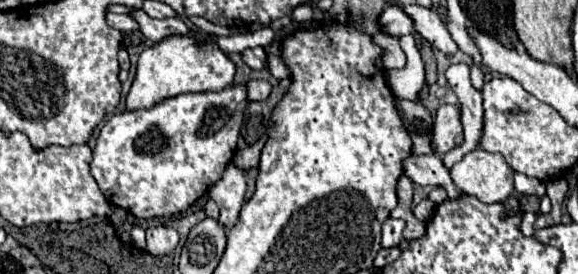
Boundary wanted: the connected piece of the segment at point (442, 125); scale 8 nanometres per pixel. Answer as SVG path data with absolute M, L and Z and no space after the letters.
M441 105L437 109L437 117L435 117L435 125L433 125L433 149L441 155L461 143L463 143L461 107L459 105Z

